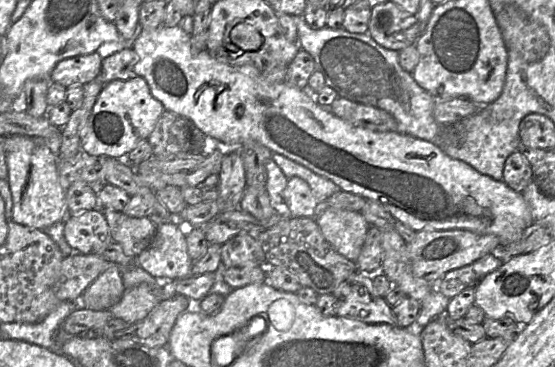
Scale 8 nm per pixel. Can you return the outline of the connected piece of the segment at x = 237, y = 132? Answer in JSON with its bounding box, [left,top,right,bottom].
[131,25,535,245]

